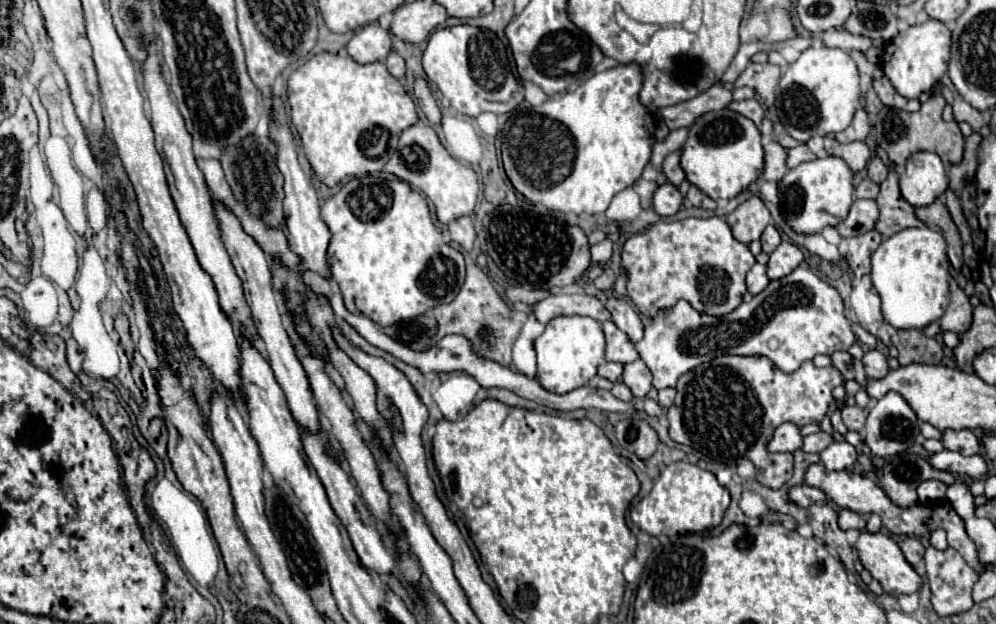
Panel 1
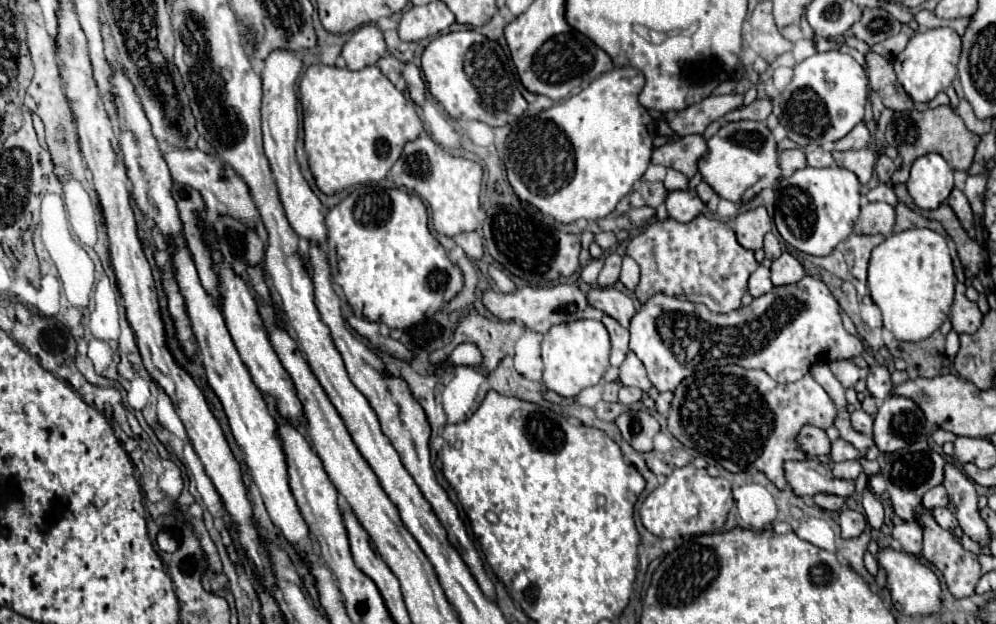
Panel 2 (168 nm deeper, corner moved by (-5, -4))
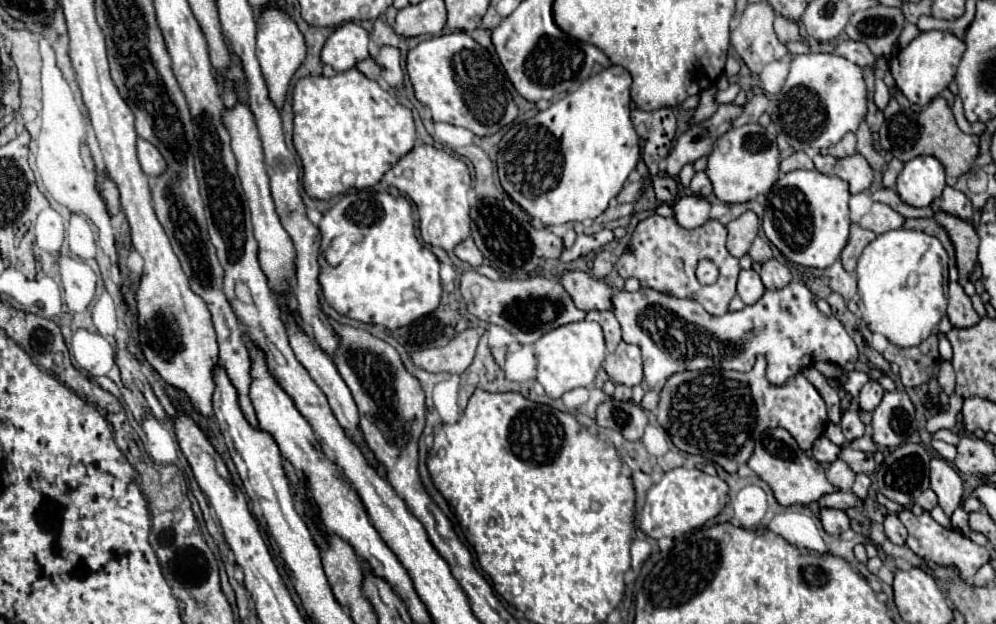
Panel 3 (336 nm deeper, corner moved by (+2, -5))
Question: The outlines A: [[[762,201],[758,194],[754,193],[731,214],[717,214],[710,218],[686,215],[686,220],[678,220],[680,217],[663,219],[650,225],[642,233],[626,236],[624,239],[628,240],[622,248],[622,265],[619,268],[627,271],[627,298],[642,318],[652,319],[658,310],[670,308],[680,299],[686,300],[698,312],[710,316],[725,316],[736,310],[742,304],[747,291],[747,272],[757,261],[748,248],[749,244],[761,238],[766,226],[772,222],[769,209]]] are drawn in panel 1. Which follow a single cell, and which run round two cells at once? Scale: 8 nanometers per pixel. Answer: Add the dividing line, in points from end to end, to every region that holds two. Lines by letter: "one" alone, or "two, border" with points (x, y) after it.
A: two, border (724, 216), (724, 221), (731, 233), (740, 241), (748, 244)

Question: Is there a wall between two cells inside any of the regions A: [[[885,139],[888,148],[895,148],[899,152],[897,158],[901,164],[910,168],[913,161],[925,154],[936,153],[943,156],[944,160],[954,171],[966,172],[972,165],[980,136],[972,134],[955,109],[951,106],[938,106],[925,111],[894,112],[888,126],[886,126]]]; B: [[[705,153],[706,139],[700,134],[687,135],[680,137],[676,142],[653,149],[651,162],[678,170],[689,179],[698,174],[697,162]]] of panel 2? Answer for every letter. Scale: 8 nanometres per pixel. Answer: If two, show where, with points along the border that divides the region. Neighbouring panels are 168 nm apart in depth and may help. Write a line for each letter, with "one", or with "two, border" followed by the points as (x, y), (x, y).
A: one
B: one

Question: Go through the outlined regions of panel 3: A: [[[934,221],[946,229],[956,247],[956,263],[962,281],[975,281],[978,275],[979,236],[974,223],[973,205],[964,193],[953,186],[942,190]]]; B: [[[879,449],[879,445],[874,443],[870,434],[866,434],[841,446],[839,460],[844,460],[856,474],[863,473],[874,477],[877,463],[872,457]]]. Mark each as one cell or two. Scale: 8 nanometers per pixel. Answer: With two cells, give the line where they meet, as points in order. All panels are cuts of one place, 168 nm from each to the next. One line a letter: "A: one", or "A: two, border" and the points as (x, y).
A: two, border (937, 209), (955, 215), (973, 221)
B: two, border (847, 445), (860, 450), (872, 455)

